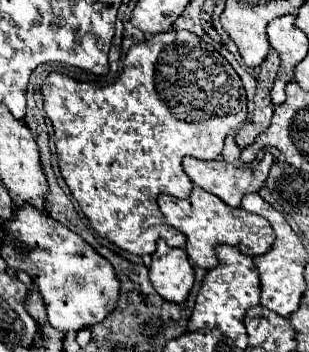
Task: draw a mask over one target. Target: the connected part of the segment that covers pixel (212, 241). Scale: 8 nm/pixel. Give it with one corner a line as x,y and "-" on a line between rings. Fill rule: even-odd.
194,187
190,197
184,201
174,199
172,195
160,195
158,205
160,205
162,213
166,215
166,221
186,235
186,253
192,259
192,263
206,271
216,267
214,247
220,243
238,247
238,249
242,249
244,255
250,255
250,257
262,255
272,247
274,231
266,219
262,219
258,215
250,215
248,211
244,211
240,207
236,207
236,209
228,207
216,195
212,195
200,187

